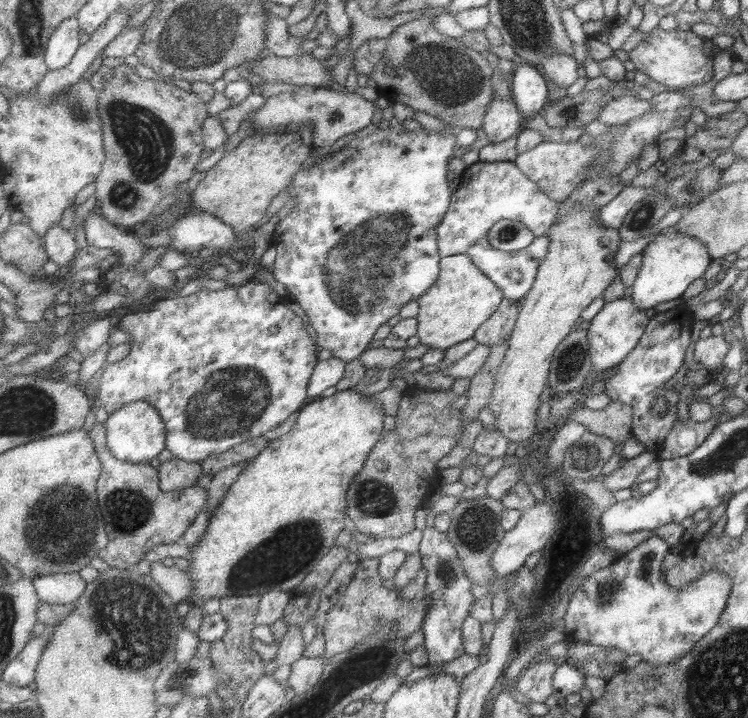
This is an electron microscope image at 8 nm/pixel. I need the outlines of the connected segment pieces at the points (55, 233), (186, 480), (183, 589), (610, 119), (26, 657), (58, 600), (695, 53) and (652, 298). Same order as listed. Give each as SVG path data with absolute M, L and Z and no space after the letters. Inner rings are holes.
M55 224L51 230L47 231L45 244L50 260L59 267L70 268L72 266L75 261L75 251L78 250L75 233L72 230L61 224Z
M173 459L160 463L160 486L165 492L181 490L198 484L204 475L202 461Z
M157 562L151 564L150 575L160 584L163 591L171 596L173 602L176 604L190 602L193 584L186 572L175 566L169 568L162 562Z
M630 95L619 96L607 102L597 114L596 121L609 127L622 127L640 118L650 110L650 100L636 100Z
M46 628L41 636L33 637L19 656L15 657L7 665L7 670L3 671L3 680L11 687L27 687L37 678L37 667L39 659L43 656L43 651L49 643L54 628Z
M58 573L34 580L40 600L50 604L76 604L87 589L87 582L77 573Z
M656 26L628 52L628 60L633 62L635 70L667 89L700 86L713 78L713 56L703 55L701 39L690 30L665 31Z
M672 227L659 230L659 234L643 248L642 265L633 281L630 298L639 310L654 308L656 304L675 300L681 297L683 291L693 280L703 276L711 256L703 242L693 236L681 234Z

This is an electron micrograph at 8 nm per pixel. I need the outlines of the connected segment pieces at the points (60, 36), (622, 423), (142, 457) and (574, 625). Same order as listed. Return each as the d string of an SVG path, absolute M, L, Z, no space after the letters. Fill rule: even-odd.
M78 17L63 21L50 38L46 63L49 70L67 67L82 45L79 42L83 30Z
M609 401L601 410L591 410L580 405L562 422L583 423L585 430L605 436L613 442L623 442L632 436L632 408L619 401Z
M145 400L125 405L121 410L110 415L105 423L109 448L119 460L133 463L150 462L151 458L158 457L167 448L165 419L161 417L156 406Z
M653 535L635 548L625 551L612 564L597 569L565 600L563 626L567 637L574 641L594 644L605 648L618 648L627 656L637 654L641 662L650 666L667 666L687 654L693 644L708 634L719 621L731 591L731 580L717 569L703 572L700 578L688 586L676 590L661 581L659 566L666 550L665 542Z

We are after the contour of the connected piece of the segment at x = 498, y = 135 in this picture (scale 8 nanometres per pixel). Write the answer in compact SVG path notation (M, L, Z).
M497 96L493 98L483 116L481 130L491 143L499 143L518 135L522 122L522 116L511 98L502 100Z

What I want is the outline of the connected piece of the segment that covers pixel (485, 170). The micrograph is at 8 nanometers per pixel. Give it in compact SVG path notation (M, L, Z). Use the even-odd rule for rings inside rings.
M478 161L465 167L457 177L458 187L455 192L451 193L448 210L445 212L435 232L439 256L447 257L453 256L453 254L467 254L471 258L471 262L481 270L481 274L485 274L501 290L503 298L519 302L527 294L528 289L531 288L539 260L546 254L547 237L545 237L545 234L552 226L556 211L562 202L555 203L555 200L547 198L547 194L543 194L539 190L539 186L521 173L513 162ZM501 219L521 222L523 226L533 233L534 239L532 242L524 249L513 253L494 249L487 240L487 231L495 222Z

